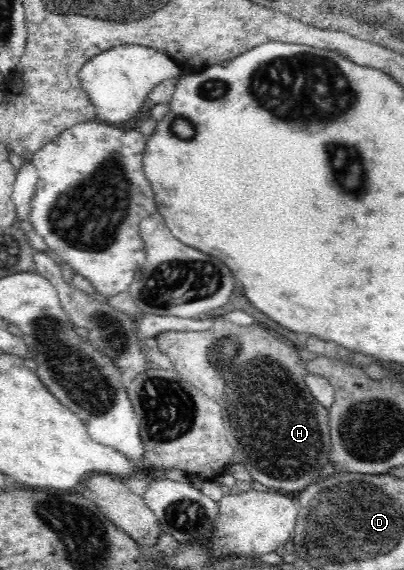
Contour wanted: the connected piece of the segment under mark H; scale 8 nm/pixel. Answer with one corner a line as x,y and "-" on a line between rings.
216,317
214,325
206,331
165,331
155,339
158,349
174,363
173,369
222,407
227,439
234,451
232,462
242,463
254,480
272,491
301,492
321,479
322,467
328,463
333,445
329,410
312,396
305,381
308,375
305,361
293,345
278,341
262,325
236,325
225,317

